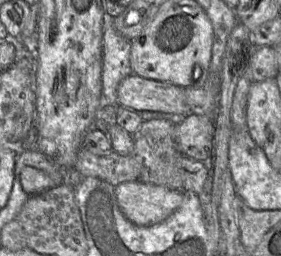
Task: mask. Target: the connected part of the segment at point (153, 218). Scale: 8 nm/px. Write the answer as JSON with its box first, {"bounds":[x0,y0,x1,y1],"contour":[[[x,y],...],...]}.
{"bounds":[115,182,183,226],"contour":[[[125,182],[115,187],[118,206],[136,226],[153,226],[166,220],[182,204],[183,190],[142,182]]]}

